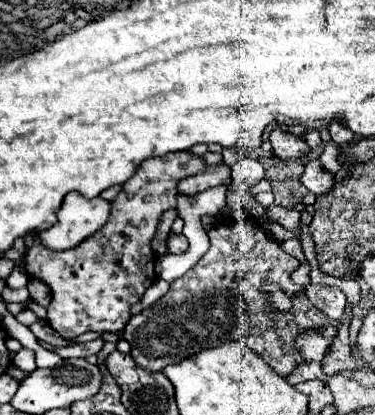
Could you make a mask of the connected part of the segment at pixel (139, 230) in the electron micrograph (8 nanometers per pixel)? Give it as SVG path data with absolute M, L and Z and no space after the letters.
M176 152L166 154L160 158L144 160L136 174L122 186L120 194L112 200L112 212L110 220L90 238L82 240L78 246L64 250L64 252L50 252L50 248L42 248L42 242L38 240L38 234L32 236L32 246L26 250L24 258L24 270L30 278L36 278L44 282L52 292L52 302L48 306L48 322L58 332L64 334L64 338L76 338L84 332L122 332L126 322L130 320L130 308L138 304L144 296L144 292L154 284L154 262L156 256L152 252L152 238L158 230L158 224L162 220L162 214L170 208L176 208L176 186L182 178L200 174L206 170L206 162L202 156L196 156L192 152Z

